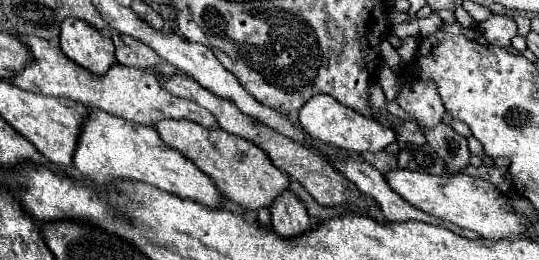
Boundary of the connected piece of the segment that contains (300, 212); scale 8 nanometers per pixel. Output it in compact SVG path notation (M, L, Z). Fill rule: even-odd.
M293 191L281 193L271 205L273 229L279 237L299 237L311 229L311 219L305 205L295 197Z

